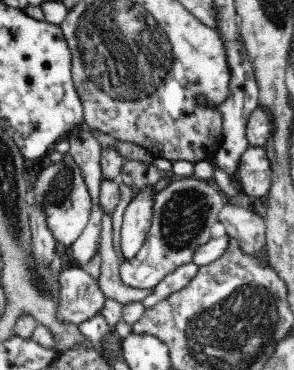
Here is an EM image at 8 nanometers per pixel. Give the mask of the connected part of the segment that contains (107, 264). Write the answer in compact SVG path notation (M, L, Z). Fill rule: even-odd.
M103 211L100 289L105 293L105 297L112 297L120 303L127 304L132 301L142 301L150 293L150 290L137 290L136 288L126 287L120 280L119 265L121 262L112 244L112 231L112 217Z

